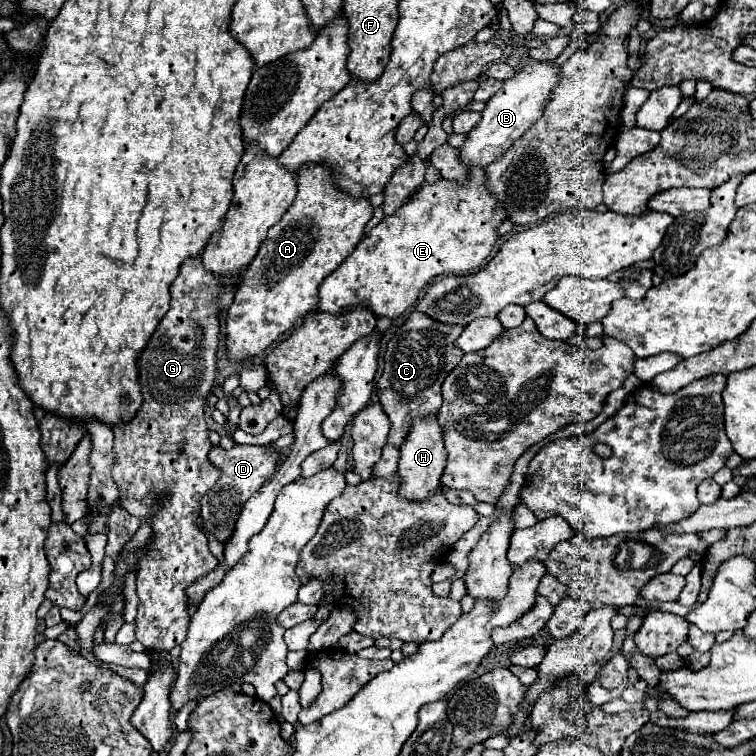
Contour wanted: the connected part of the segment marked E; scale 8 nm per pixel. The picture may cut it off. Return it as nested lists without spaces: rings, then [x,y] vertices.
[[[470,171],[466,185],[456,185],[452,181],[440,179],[436,183],[424,183],[418,193],[404,203],[394,215],[384,217],[368,237],[364,237],[352,255],[320,285],[318,311],[330,315],[342,315],[356,307],[370,309],[376,317],[400,317],[410,309],[420,291],[440,275],[466,275],[480,267],[484,259],[492,253],[496,243],[496,227],[506,219],[504,211],[498,207],[498,201],[484,187],[484,171]]]

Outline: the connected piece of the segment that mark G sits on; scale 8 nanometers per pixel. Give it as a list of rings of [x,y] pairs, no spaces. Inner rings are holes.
[[[200,257],[188,259],[178,273],[178,279],[170,285],[172,301],[170,309],[160,321],[156,333],[150,337],[146,349],[140,355],[140,385],[142,385],[142,397],[144,403],[140,411],[136,413],[136,419],[132,423],[120,427],[120,431],[114,431],[114,453],[116,453],[116,467],[112,469],[112,477],[116,477],[116,483],[120,483],[124,495],[120,499],[120,505],[136,515],[146,517],[152,507],[156,505],[158,491],[160,493],[172,493],[172,499],[158,505],[154,517],[152,517],[152,545],[148,555],[140,561],[136,583],[138,583],[138,615],[136,615],[136,639],[146,647],[146,651],[156,653],[168,653],[172,647],[180,645],[188,633],[190,623],[190,611],[188,611],[188,597],[186,589],[200,577],[212,573],[218,565],[216,557],[208,549],[208,537],[204,531],[196,525],[200,517],[200,499],[204,493],[208,493],[216,481],[220,479],[220,471],[212,467],[208,453],[212,451],[212,445],[208,441],[208,425],[204,421],[204,405],[208,391],[214,385],[216,375],[216,347],[218,347],[218,313],[222,309],[228,309],[234,299],[234,283],[228,283],[230,287],[224,289],[224,295],[212,303],[212,295],[216,295],[216,275],[208,275],[204,267],[200,267]]]

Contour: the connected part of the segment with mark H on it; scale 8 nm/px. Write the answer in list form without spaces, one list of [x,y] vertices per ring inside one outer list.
[[[416,419],[412,425],[412,435],[408,435],[408,443],[400,447],[400,461],[398,461],[398,477],[400,477],[400,489],[398,495],[408,501],[426,501],[432,495],[440,491],[440,475],[444,471],[446,463],[446,451],[444,451],[444,439],[438,425],[438,419]]]

